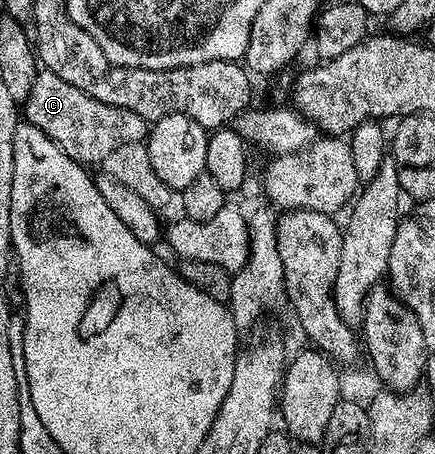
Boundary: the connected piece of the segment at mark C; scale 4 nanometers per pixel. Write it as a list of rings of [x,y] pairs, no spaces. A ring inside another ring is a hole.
[[[45,68],[37,72],[28,100],[23,102],[22,117],[27,124],[38,127],[38,131],[58,143],[70,159],[85,167],[99,166],[106,155],[111,155],[125,143],[144,141],[150,128],[142,115],[134,115],[134,111],[126,111],[122,107],[110,107],[110,103],[98,103],[98,99],[86,95],[86,91],[70,87],[66,79],[58,79],[54,71]]]

